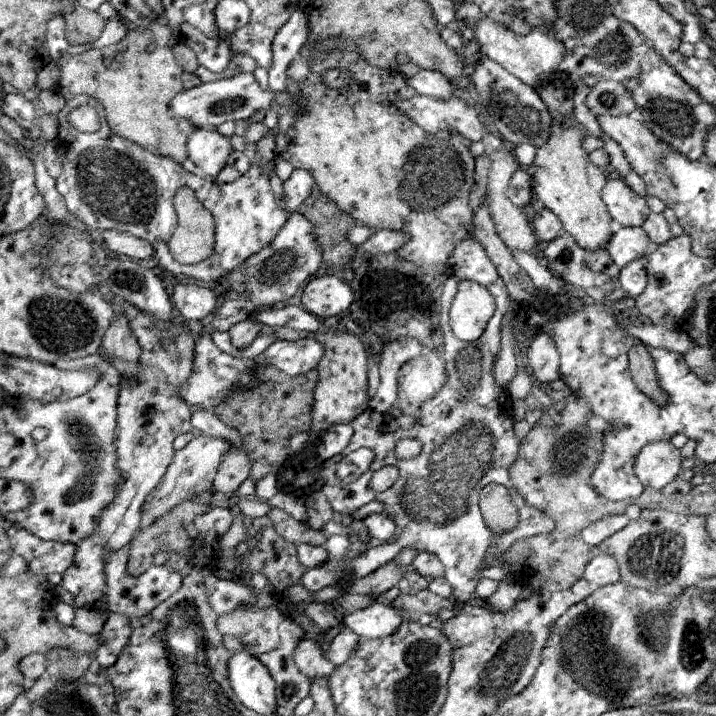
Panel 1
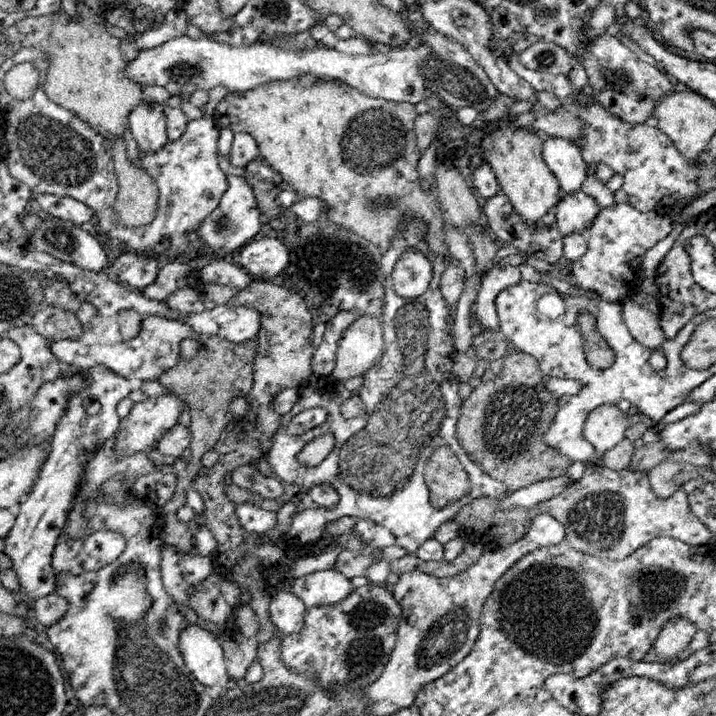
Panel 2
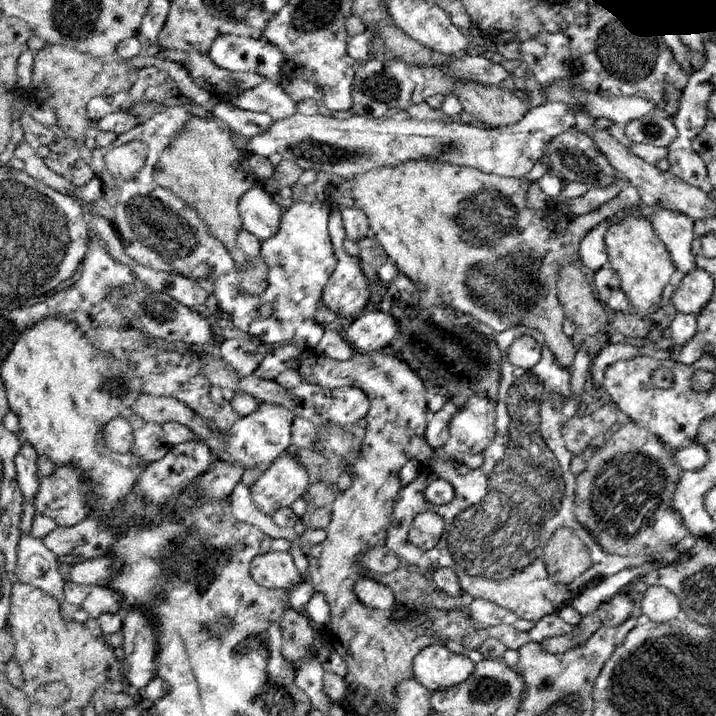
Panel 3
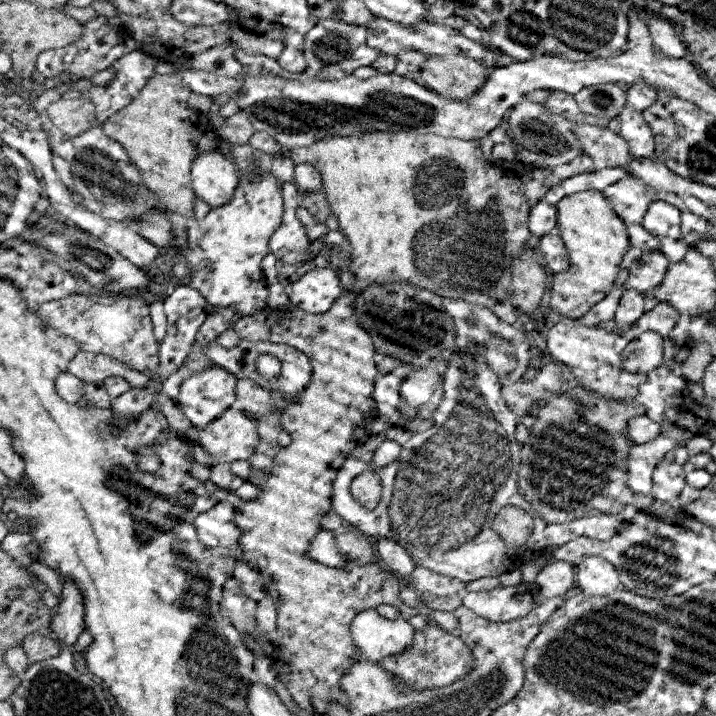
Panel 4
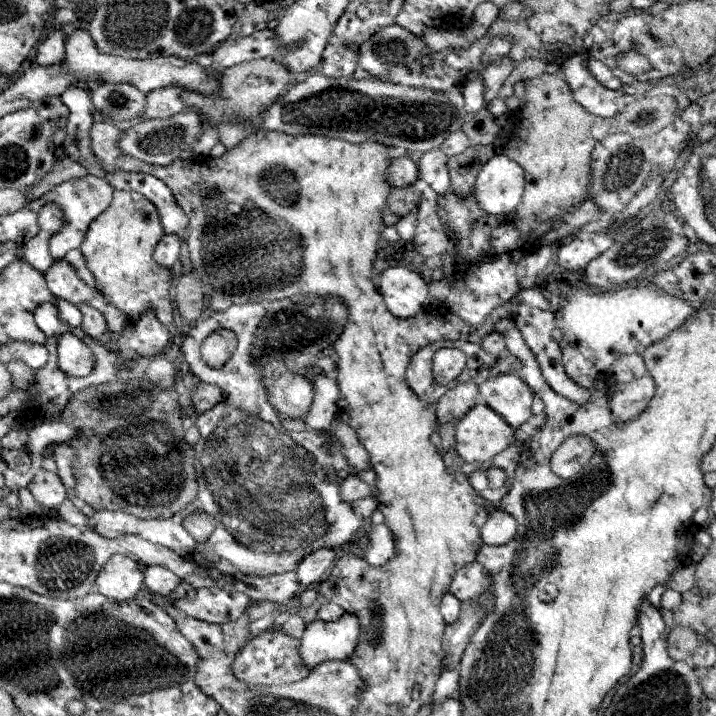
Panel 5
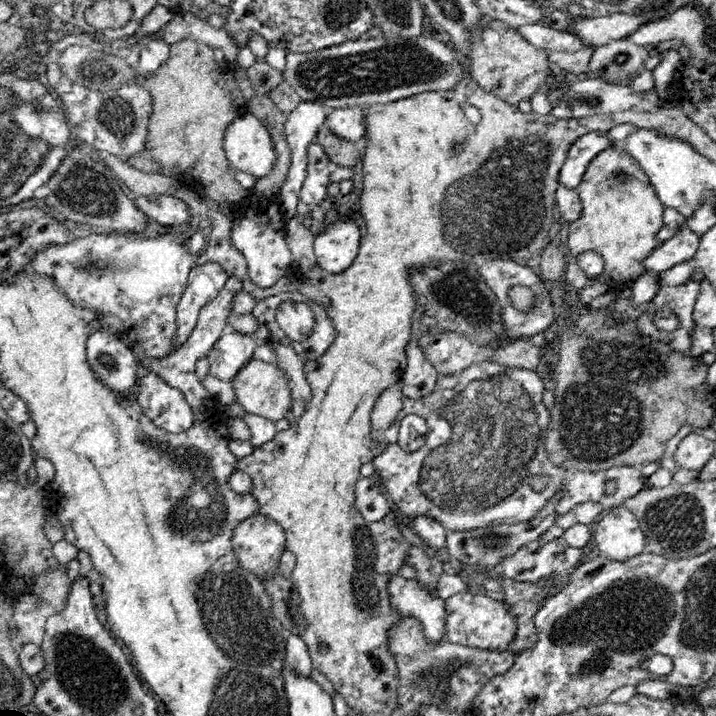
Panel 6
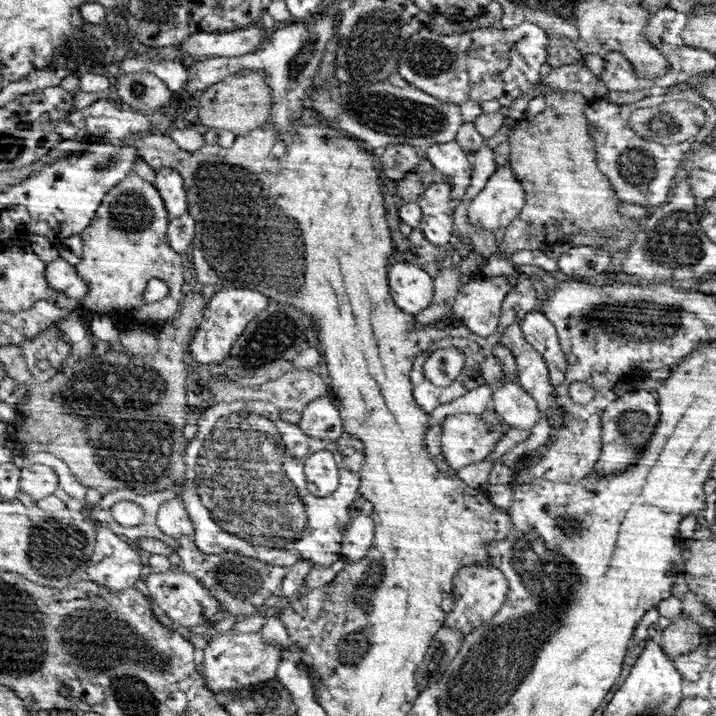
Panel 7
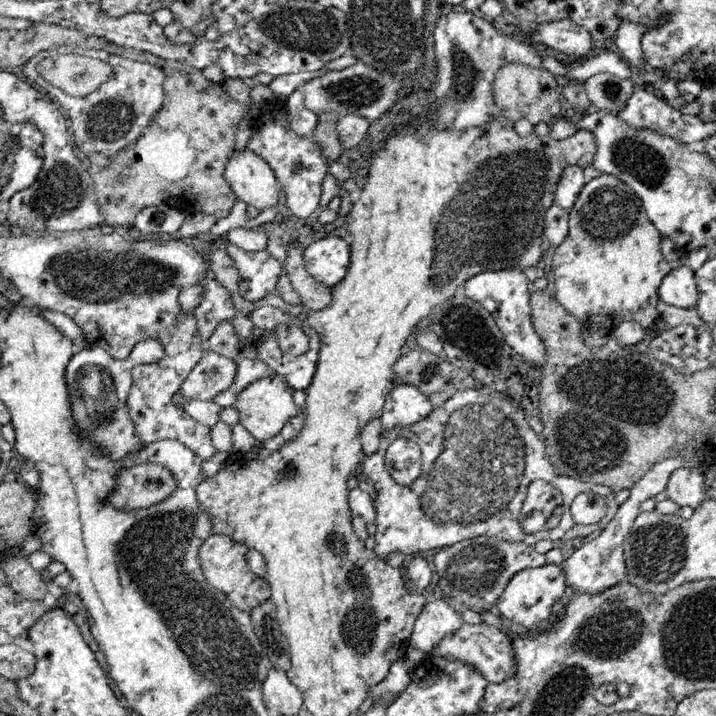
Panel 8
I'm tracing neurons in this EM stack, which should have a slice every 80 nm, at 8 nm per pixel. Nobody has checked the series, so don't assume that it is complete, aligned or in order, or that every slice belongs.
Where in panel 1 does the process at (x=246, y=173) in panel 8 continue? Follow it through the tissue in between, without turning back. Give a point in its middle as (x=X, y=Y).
(x=209, y=152)

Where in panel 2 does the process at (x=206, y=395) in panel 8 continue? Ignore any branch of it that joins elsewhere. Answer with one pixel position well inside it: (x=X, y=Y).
(x=157, y=350)

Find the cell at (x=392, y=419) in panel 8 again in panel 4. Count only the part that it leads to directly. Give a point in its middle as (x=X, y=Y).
(x=387, y=396)

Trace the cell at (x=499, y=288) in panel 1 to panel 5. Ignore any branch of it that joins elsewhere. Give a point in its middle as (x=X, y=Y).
(x=269, y=489)

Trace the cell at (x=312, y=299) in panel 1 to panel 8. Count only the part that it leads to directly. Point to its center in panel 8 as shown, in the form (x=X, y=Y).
(x=328, y=258)

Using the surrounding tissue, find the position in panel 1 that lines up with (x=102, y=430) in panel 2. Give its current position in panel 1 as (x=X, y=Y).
(x=159, y=465)

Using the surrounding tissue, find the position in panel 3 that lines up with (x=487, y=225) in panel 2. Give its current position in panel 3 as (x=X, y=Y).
(x=597, y=298)

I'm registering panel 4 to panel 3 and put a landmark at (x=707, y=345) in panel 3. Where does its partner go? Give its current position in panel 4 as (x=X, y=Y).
(x=654, y=316)

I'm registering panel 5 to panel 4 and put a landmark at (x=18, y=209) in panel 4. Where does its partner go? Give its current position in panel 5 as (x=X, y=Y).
(x=697, y=209)

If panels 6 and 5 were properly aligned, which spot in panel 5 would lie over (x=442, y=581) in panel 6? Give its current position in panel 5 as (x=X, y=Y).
(x=297, y=625)

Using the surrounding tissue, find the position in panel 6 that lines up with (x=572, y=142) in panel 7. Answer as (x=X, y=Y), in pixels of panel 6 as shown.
(x=181, y=92)

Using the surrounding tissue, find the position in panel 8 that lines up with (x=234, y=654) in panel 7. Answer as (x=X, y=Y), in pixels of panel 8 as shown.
(x=473, y=640)

